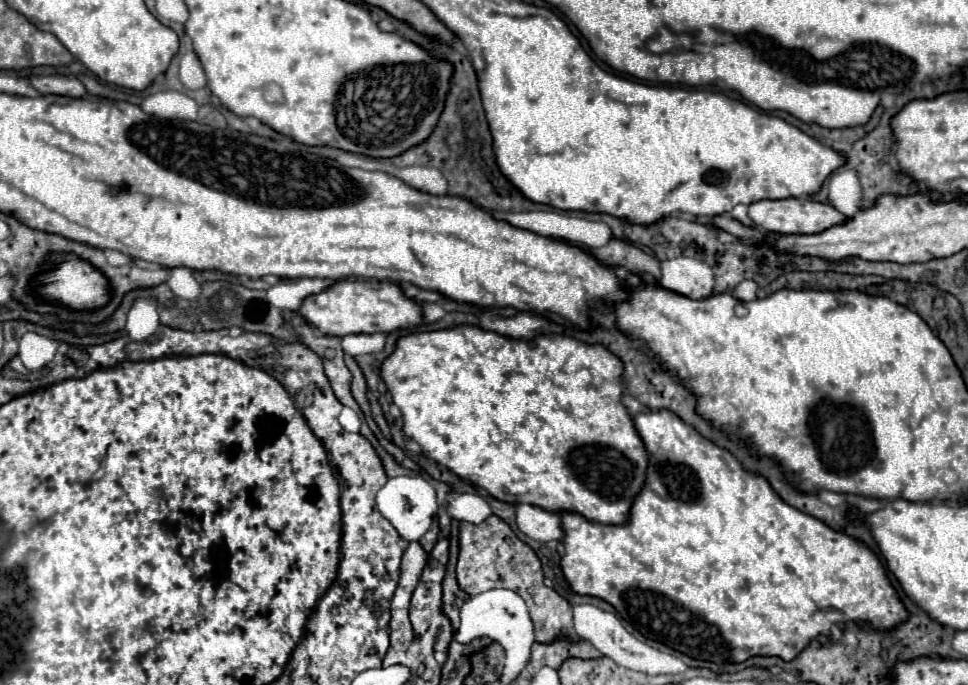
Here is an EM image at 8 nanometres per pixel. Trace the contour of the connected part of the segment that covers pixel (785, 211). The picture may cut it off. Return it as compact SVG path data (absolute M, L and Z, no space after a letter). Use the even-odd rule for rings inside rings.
M779 199L779 201L757 201L749 205L749 219L761 227L767 229L767 233L779 233L779 235L813 235L821 233L833 225L841 225L847 221L843 213L839 213L835 207L827 203L819 203L813 199Z

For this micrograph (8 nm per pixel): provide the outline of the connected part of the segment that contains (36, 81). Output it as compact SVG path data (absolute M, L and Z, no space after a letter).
M63 75L31 77L29 83L43 95L63 95L73 99L81 99L87 95L85 85L77 77L63 77Z

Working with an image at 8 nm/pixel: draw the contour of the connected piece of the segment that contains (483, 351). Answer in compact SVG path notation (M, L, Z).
M457 325L441 331L409 333L397 339L395 351L381 363L381 379L391 393L393 403L401 409L403 433L417 441L429 459L451 469L457 477L485 487L495 499L507 503L529 503L543 507L547 511L575 511L595 523L625 523L629 517L629 507L635 495L645 483L647 451L635 431L633 419L621 403L623 383L621 383L621 361L601 345L587 345L565 335L537 335L529 339L511 339L495 331L487 331L477 325Z

